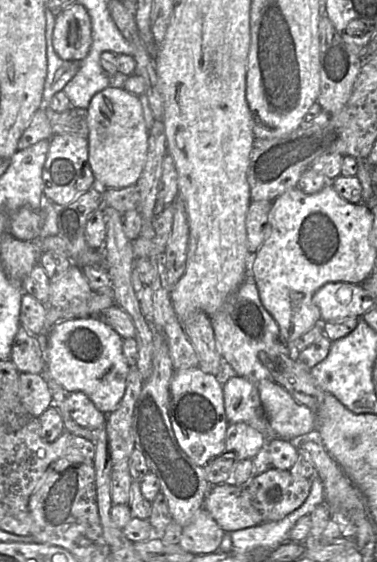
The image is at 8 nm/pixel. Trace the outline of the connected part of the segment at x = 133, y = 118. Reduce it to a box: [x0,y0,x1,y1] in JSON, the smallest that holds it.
[87,86,149,189]

